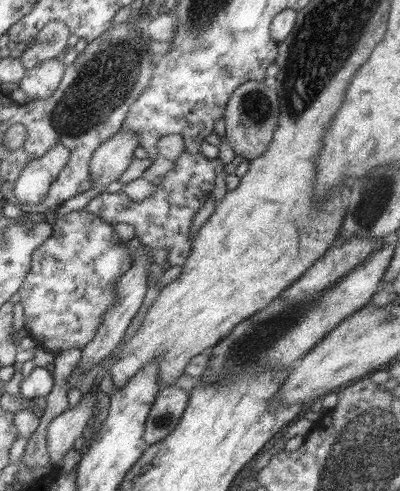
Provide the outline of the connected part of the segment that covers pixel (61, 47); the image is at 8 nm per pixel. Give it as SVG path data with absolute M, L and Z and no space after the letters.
M49 21L44 24L35 35L33 45L21 53L23 68L28 69L43 60L60 57L66 51L69 35L71 32L63 22Z

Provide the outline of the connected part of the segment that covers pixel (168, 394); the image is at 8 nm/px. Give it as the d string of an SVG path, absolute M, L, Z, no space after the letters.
M175 383L159 388L145 421L143 440L147 445L164 439L177 426L187 400L187 393Z

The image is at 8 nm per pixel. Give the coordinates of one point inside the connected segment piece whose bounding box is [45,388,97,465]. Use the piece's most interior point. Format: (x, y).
(63, 429)

